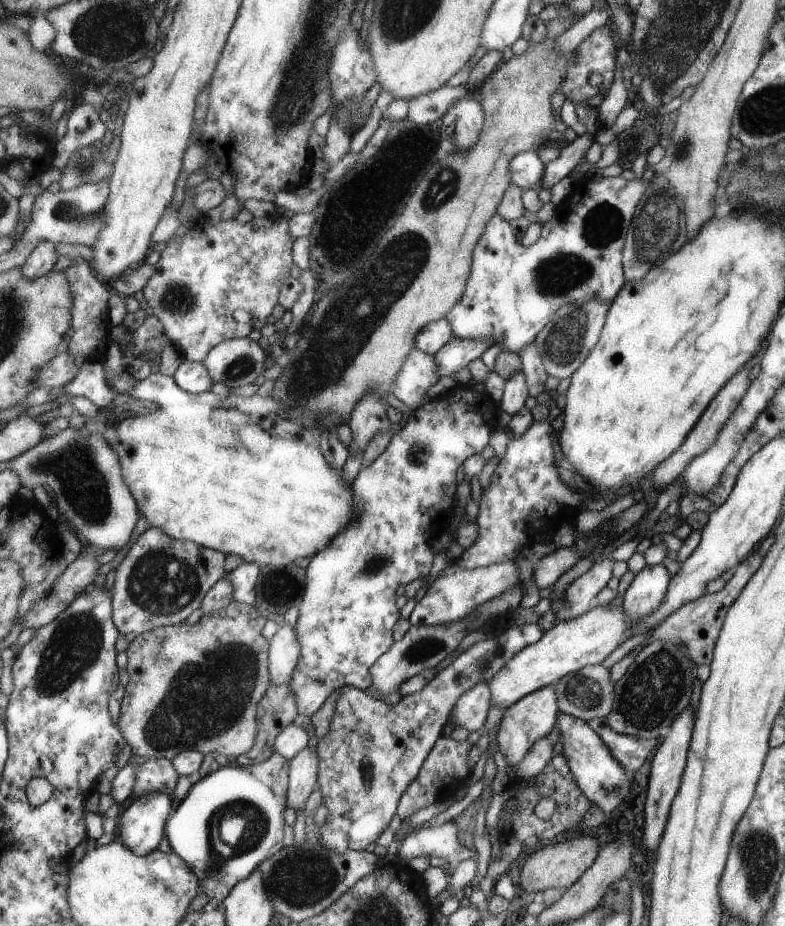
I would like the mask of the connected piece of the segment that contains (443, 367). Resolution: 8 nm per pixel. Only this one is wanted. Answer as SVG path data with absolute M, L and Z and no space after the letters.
M451 335L434 354L438 373L443 376L453 375L475 358L481 358L481 354L489 347L490 342L487 339L460 339Z

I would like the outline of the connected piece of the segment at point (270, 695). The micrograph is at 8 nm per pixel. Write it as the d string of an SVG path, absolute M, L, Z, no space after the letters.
M288 684L269 685L256 706L256 731L251 748L232 760L238 767L248 767L267 760L274 751L274 738L291 721L297 721L294 696Z

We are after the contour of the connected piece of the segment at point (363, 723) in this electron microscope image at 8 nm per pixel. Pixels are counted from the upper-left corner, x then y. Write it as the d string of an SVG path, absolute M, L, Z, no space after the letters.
M536 622L504 627L498 630L496 637L474 643L459 653L421 691L415 695L401 697L394 705L387 705L380 699L371 698L364 691L358 691L353 687L341 687L335 691L338 699L335 702L331 722L316 746L318 754L316 787L321 791L322 804L327 808L327 816L325 823L320 827L317 826L318 840L315 841L323 845L323 848L336 853L363 851L367 844L371 844L393 818L398 800L406 790L407 784L418 774L419 767L435 740L446 732L445 722L457 699L466 690L475 686L475 683L487 684L514 653L535 642L543 633Z

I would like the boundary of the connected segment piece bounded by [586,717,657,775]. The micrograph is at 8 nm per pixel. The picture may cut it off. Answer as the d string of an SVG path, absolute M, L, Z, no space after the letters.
M595 717L589 719L586 723L607 745L611 756L622 765L622 769L629 775L641 768L641 764L649 756L651 748L657 744L657 739L638 739L613 732L605 717Z

